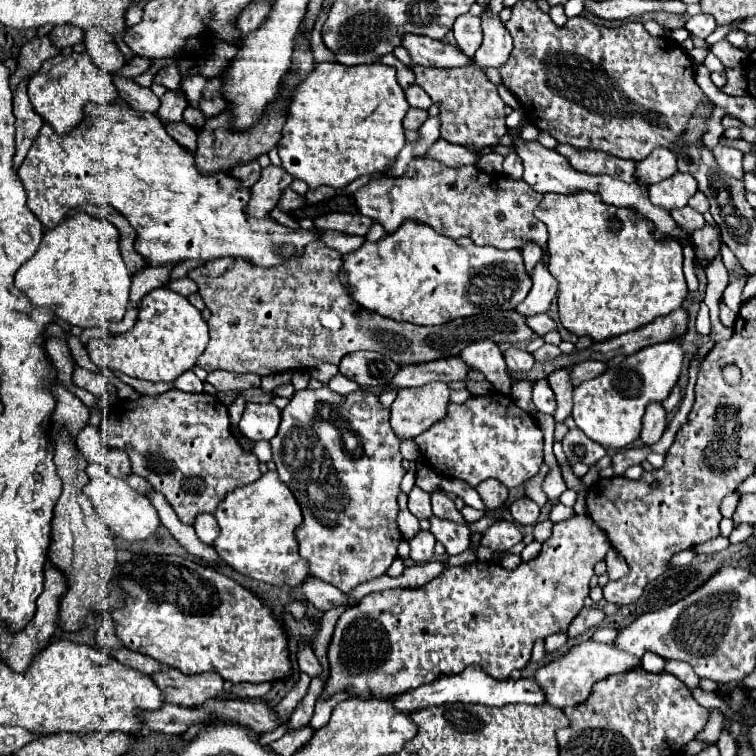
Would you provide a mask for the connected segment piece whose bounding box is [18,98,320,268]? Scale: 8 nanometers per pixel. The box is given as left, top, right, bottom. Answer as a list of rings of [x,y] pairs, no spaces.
[[[116,98],[112,104],[106,106],[96,102],[86,104],[84,120],[68,134],[56,134],[52,132],[50,124],[44,124],[26,160],[18,168],[18,176],[28,192],[26,206],[38,216],[44,228],[58,226],[70,208],[82,204],[112,206],[138,232],[134,246],[150,262],[150,266],[164,266],[166,262],[198,258],[210,262],[222,256],[240,256],[256,266],[270,268],[284,262],[284,258],[276,252],[276,246],[294,244],[296,250],[302,252],[306,244],[320,238],[316,232],[310,230],[286,228],[270,216],[266,216],[264,220],[250,218],[246,214],[246,204],[250,200],[248,188],[240,188],[240,184],[230,174],[200,174],[200,170],[194,164],[192,152],[180,148],[180,144],[176,144],[168,136],[156,114],[136,112],[128,108],[128,104],[124,104],[122,98]]]

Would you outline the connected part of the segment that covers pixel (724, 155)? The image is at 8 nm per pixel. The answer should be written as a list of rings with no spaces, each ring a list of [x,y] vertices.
[[[716,144],[712,152],[714,152],[714,156],[716,156],[718,166],[720,166],[728,176],[742,180],[742,176],[744,176],[744,172],[742,172],[742,156],[744,156],[744,154],[742,154],[740,150],[736,150],[736,148],[728,146],[728,144]]]

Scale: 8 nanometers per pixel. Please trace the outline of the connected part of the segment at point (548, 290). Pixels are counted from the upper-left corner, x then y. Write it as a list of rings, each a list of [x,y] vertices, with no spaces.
[[[538,260],[538,264],[534,266],[532,272],[532,290],[528,292],[528,296],[516,306],[516,312],[520,312],[522,316],[534,316],[540,312],[546,312],[550,308],[552,298],[558,292],[558,284],[556,278],[552,278],[552,274],[548,272],[548,266],[544,260]]]

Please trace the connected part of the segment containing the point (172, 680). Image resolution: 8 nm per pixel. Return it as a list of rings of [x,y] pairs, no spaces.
[[[164,666],[154,673],[151,678],[166,696],[166,702],[184,706],[184,708],[198,708],[210,698],[218,698],[224,692],[224,678],[212,672],[186,676],[180,670]]]

